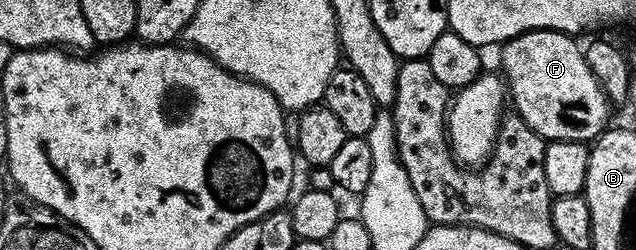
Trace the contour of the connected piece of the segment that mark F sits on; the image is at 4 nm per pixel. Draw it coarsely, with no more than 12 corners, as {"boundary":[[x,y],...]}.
{"boundary":[[564,31],[502,44],[514,110],[542,139],[603,134],[609,100]]}

